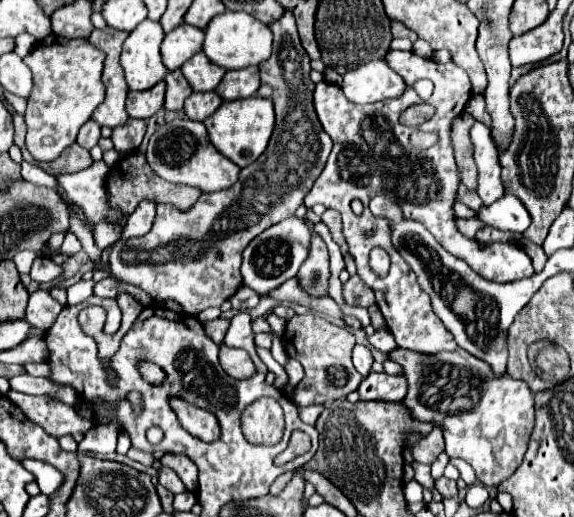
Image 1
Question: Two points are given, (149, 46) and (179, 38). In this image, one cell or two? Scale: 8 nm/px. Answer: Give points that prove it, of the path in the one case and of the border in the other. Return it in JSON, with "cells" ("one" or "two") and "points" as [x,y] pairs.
{"cells":"two","points":[[166,33],[163,43],[160,47],[160,53],[162,56],[163,64],[166,66],[168,72]]}

